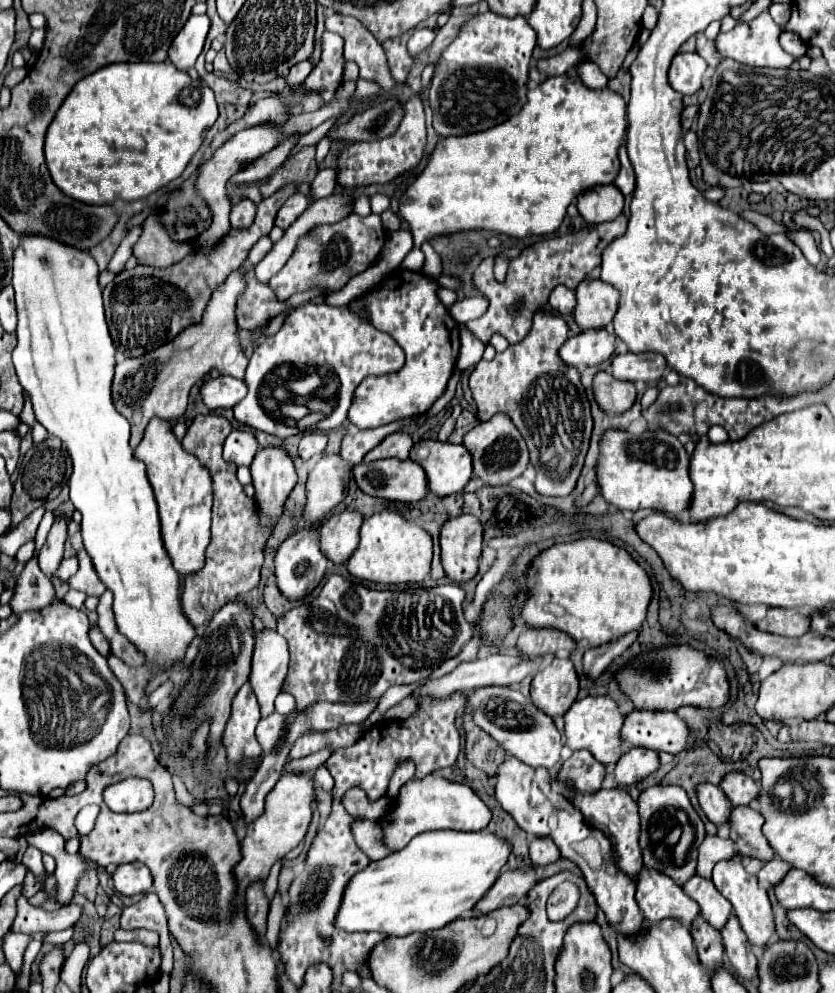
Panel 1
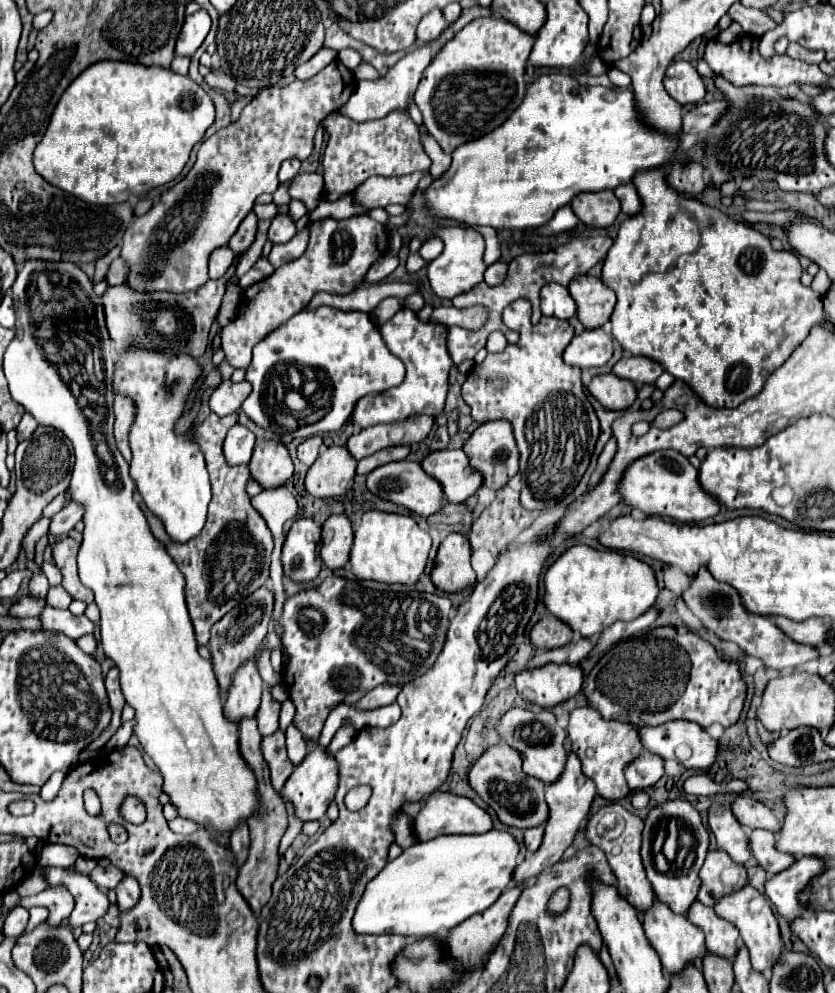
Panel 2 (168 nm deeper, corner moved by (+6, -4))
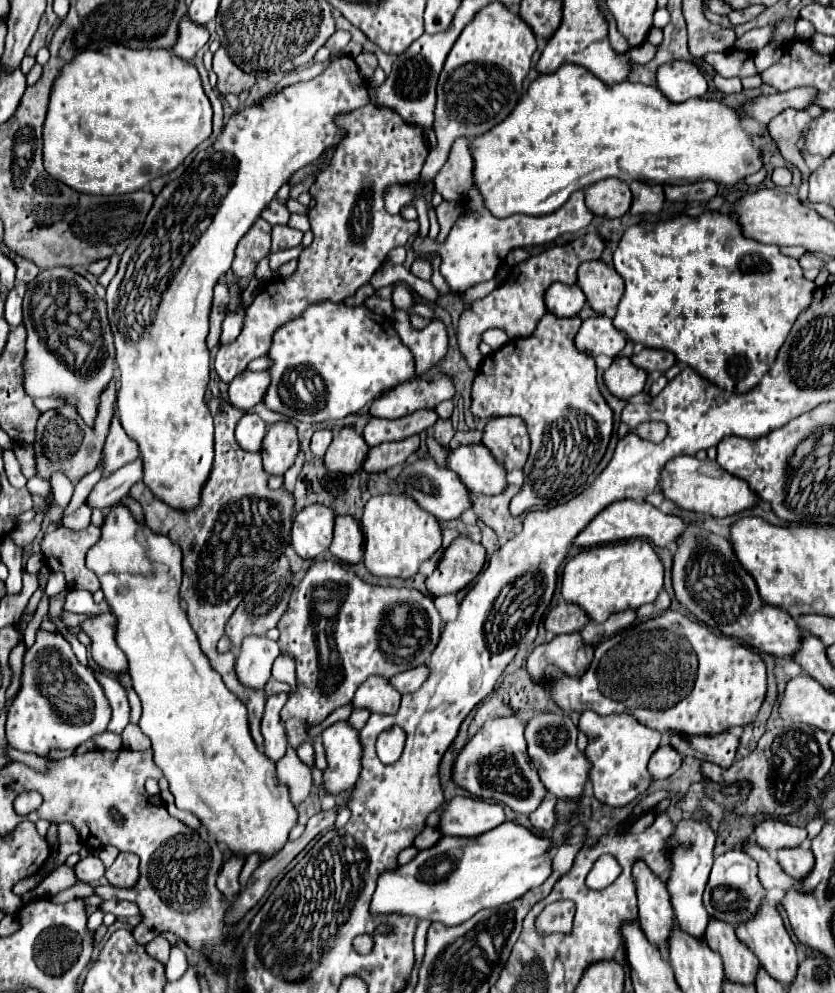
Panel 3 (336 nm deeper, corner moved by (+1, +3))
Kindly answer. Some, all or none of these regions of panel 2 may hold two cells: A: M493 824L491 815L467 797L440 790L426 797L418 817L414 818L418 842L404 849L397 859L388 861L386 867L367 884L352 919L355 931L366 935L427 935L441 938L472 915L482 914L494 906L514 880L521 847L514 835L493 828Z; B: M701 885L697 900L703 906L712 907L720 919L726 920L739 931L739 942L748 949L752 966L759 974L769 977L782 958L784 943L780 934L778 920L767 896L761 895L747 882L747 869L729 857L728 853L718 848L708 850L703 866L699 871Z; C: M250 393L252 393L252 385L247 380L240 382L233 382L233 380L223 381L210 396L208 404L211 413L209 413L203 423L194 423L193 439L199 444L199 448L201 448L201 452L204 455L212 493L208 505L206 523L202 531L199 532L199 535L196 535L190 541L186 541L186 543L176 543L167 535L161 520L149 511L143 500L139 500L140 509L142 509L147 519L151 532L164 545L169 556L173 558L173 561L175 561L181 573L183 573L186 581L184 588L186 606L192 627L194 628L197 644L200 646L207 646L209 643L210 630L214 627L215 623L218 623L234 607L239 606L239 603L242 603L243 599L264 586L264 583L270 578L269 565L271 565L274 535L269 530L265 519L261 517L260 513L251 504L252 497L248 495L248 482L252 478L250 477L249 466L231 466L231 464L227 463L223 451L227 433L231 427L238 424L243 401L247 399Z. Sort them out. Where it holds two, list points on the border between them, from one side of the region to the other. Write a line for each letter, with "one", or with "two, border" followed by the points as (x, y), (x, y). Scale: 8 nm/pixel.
A: two, border (494, 828), (479, 834), (443, 834), (418, 842)
B: two, border (748, 885), (722, 897), (714, 907)
C: two, border (239, 411), (222, 416), (211, 412)

